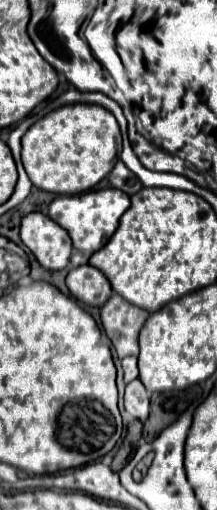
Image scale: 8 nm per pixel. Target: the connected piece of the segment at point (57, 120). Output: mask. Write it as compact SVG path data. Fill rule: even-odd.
M68 104L62 106L44 118L40 118L36 124L32 124L32 130L24 134L22 138L22 164L28 172L34 186L46 192L54 194L80 194L94 188L112 168L120 152L120 128L112 112L108 112L102 106L96 104Z

